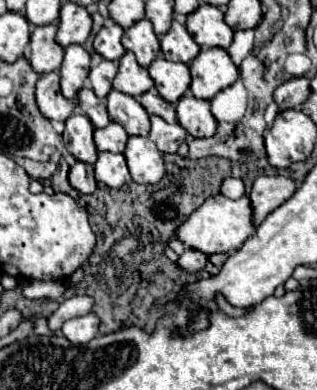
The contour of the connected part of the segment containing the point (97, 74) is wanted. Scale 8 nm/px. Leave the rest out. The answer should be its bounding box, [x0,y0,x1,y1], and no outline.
[88,60,118,100]

